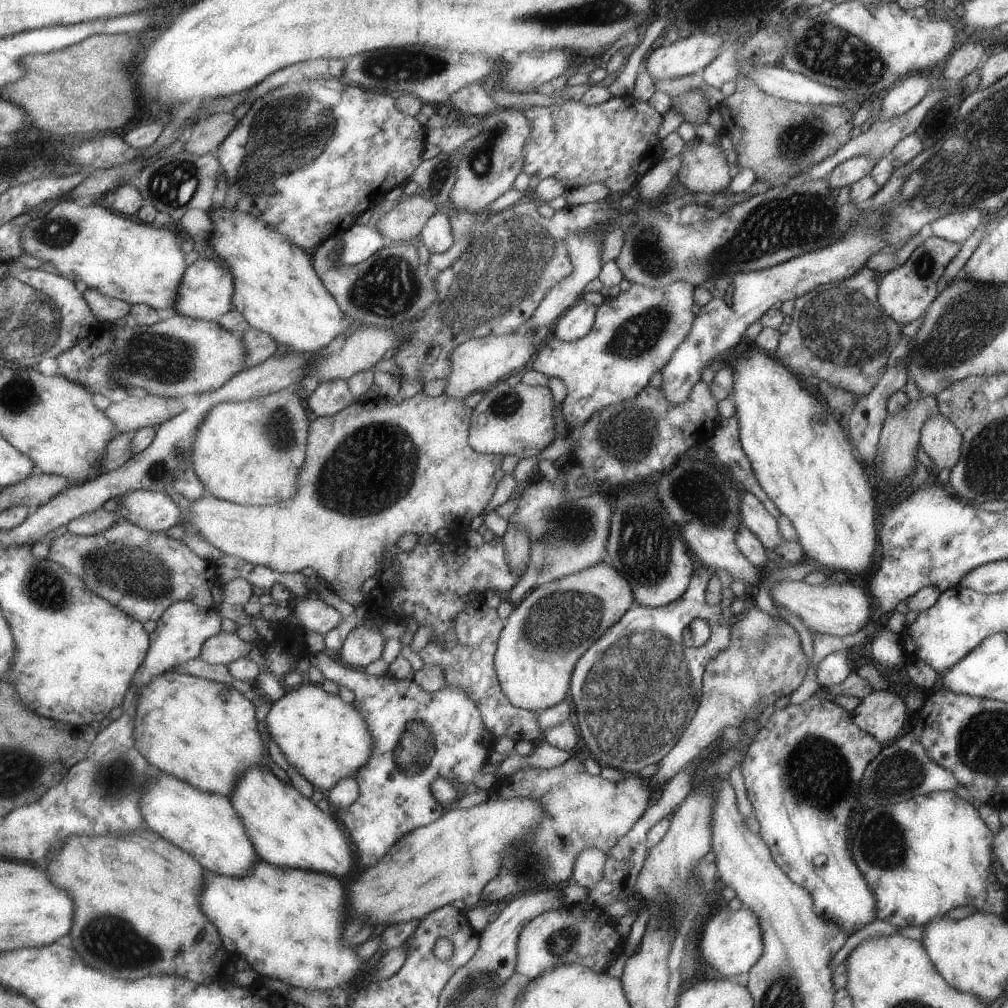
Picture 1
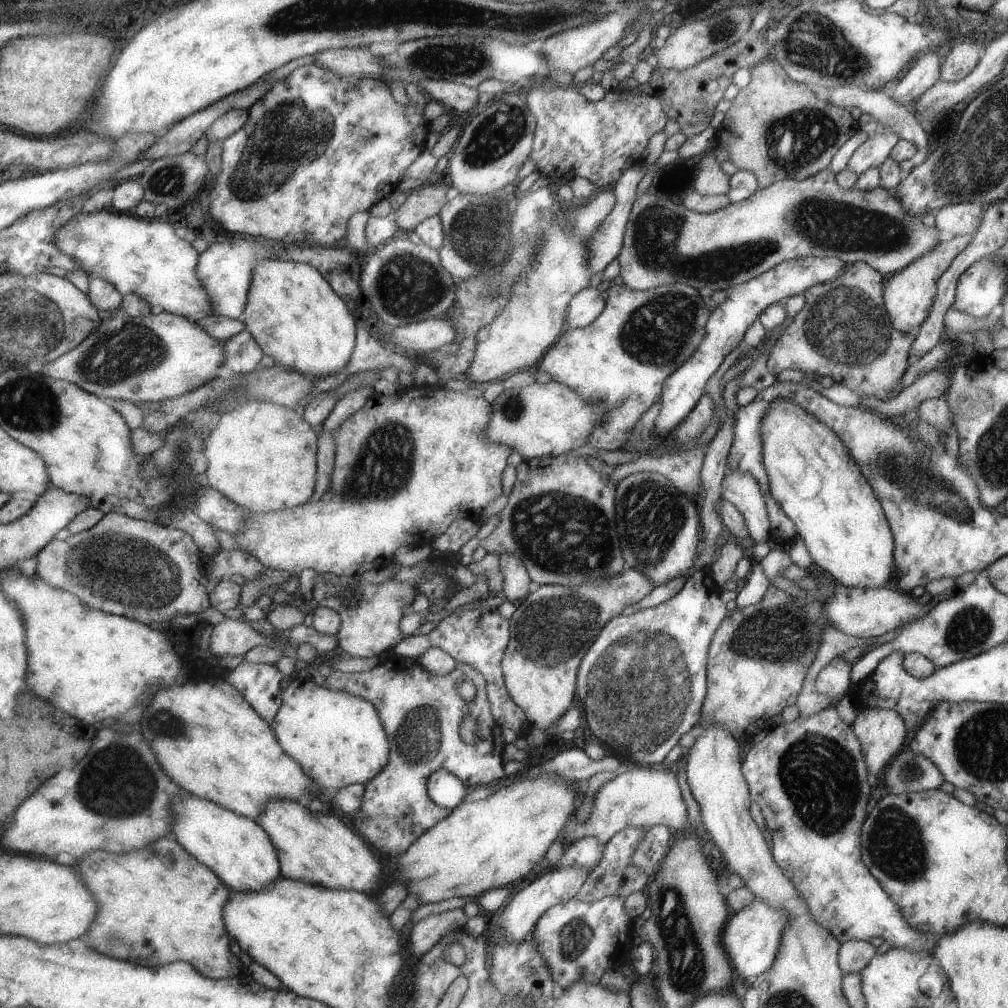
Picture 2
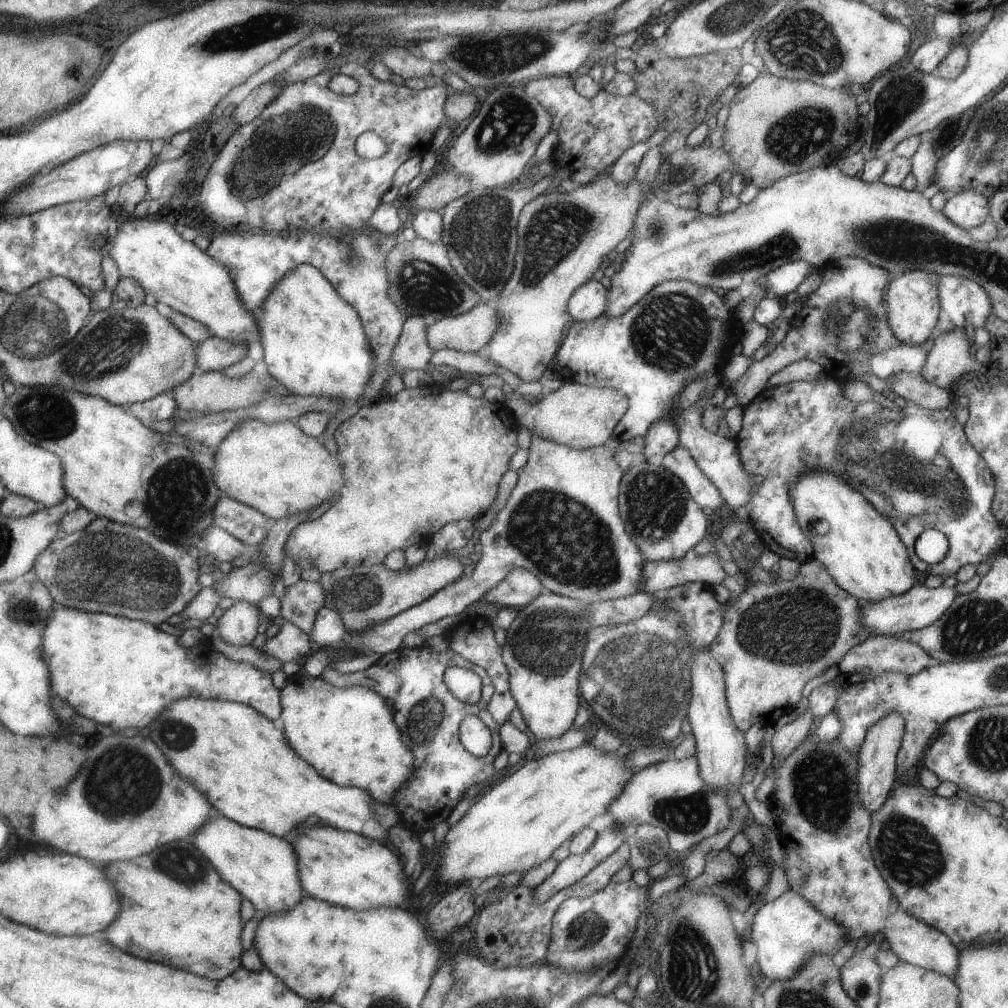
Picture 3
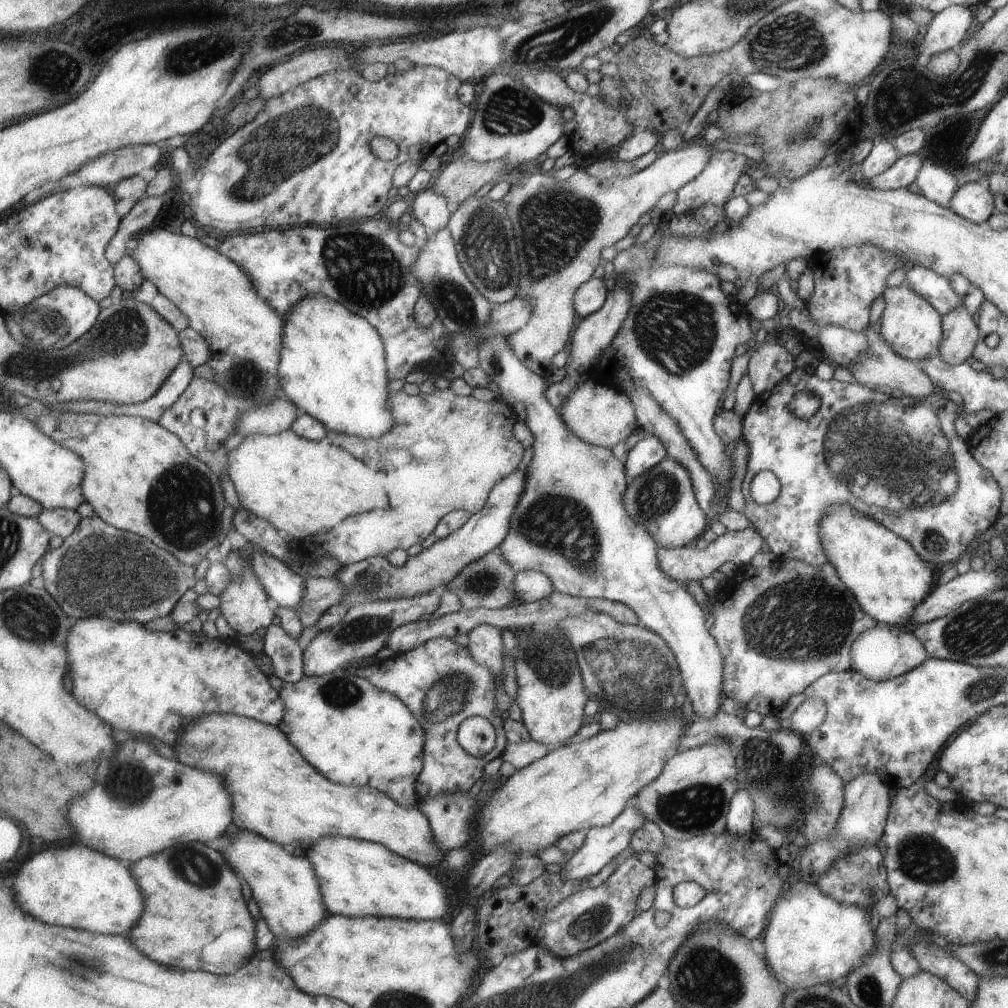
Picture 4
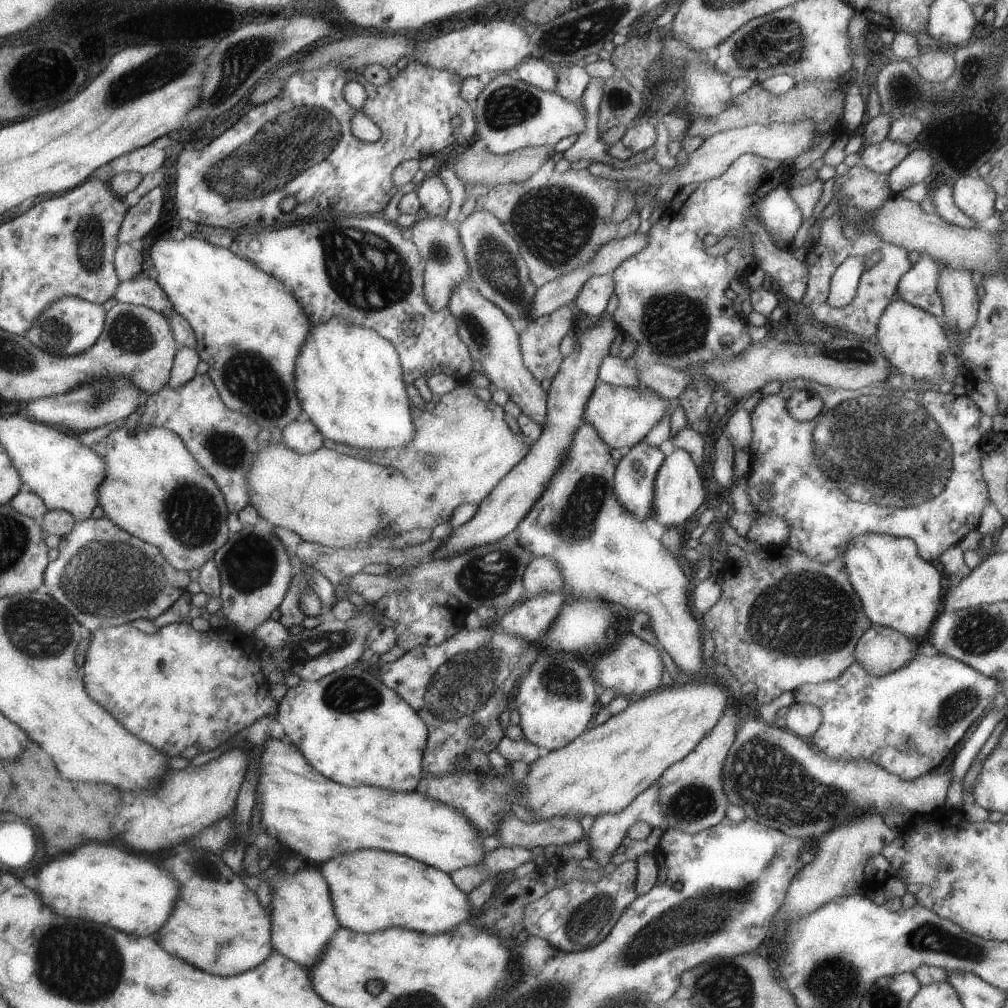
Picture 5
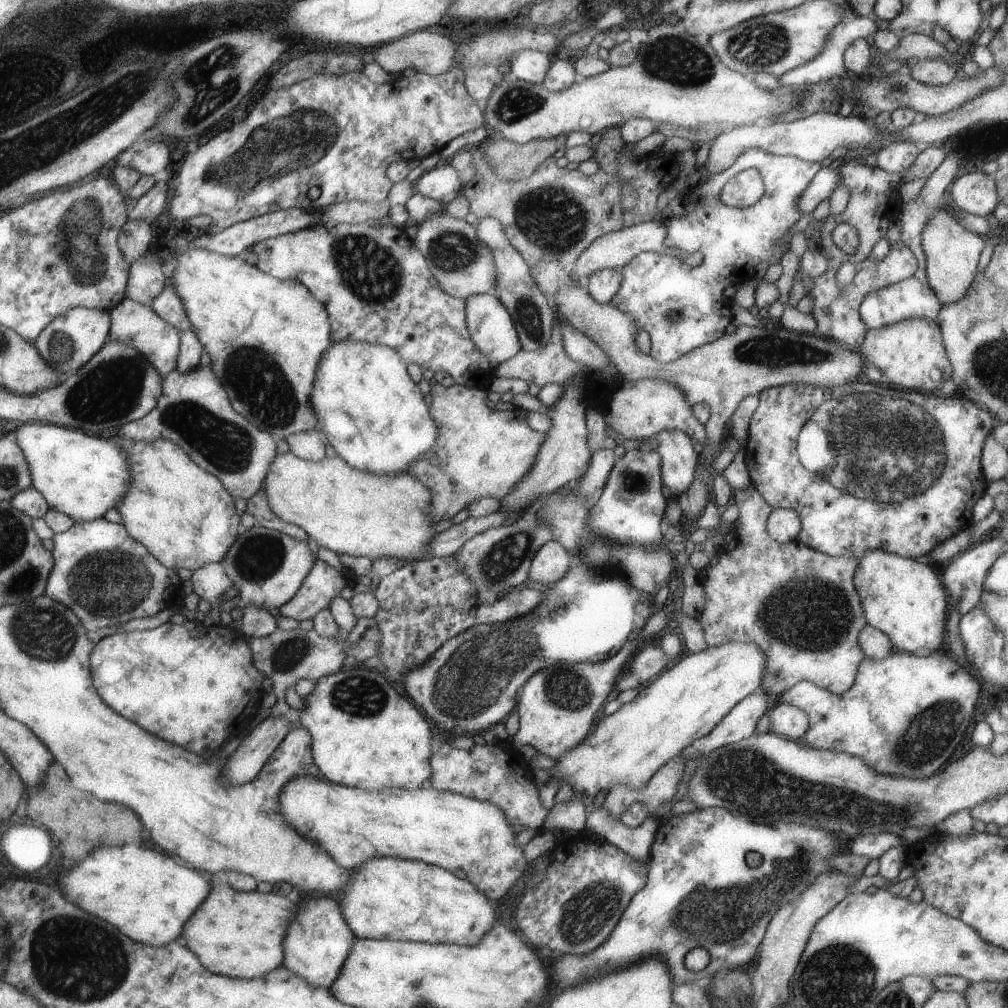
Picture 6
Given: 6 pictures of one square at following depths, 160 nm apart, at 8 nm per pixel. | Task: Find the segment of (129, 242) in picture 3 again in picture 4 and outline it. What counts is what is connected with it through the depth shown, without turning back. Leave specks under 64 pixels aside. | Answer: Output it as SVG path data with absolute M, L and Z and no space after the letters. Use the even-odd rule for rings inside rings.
M165 229L144 230L137 234L137 246L128 254L139 267L144 279L149 280L156 291L170 300L190 322L190 327L207 342L213 353L208 360L214 372L212 381L223 387L227 394L247 398L253 405L270 403L278 386L276 375L281 348L284 318L258 297L247 275L226 256L203 245L197 238Z

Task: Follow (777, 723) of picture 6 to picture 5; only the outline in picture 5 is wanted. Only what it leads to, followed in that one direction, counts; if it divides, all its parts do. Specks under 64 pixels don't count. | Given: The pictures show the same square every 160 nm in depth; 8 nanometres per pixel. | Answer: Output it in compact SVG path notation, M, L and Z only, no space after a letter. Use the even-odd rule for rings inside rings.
M794 702L789 706L784 720L789 731L804 740L809 740L820 727L822 714L815 705Z

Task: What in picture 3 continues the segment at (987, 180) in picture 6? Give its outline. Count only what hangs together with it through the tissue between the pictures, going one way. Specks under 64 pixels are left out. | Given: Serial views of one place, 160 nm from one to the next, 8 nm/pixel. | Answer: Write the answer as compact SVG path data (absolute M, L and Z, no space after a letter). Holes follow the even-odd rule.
M964 189L955 195L950 194L940 212L955 222L955 226L969 231L980 226L989 216L989 201L981 189Z

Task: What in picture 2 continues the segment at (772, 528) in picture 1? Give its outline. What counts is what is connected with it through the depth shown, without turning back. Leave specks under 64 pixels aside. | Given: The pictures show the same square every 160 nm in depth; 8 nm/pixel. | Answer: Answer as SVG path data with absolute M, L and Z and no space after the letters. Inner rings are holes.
M727 468L720 494L721 500L729 501L744 518L752 540L755 543L766 542L770 536L770 522L756 480L749 473Z

